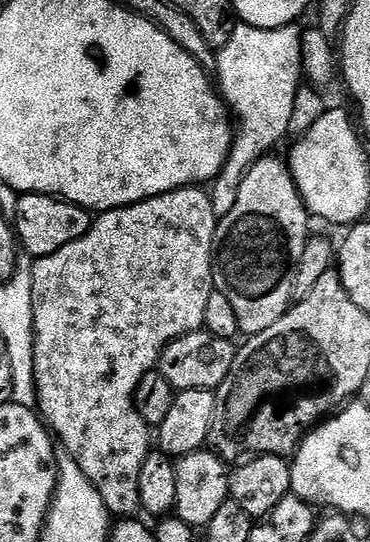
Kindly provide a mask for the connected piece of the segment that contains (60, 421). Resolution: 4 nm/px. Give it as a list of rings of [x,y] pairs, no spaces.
[[[265,155],[249,167],[241,186],[238,187],[238,201],[225,217],[218,218],[214,213],[210,196],[203,188],[189,187],[175,189],[133,205],[124,205],[121,209],[109,209],[101,212],[92,222],[92,226],[82,235],[82,239],[74,239],[74,243],[66,243],[62,251],[54,251],[54,255],[35,258],[31,262],[32,298],[34,299],[34,379],[36,380],[36,405],[39,416],[54,434],[55,440],[62,446],[63,452],[72,458],[74,463],[90,479],[90,483],[102,495],[102,503],[106,503],[109,514],[116,519],[132,519],[141,512],[138,499],[138,474],[142,472],[142,463],[146,463],[150,452],[150,427],[138,415],[136,410],[136,388],[146,374],[153,372],[160,364],[162,351],[174,339],[187,333],[204,329],[206,302],[215,292],[226,295],[234,306],[234,315],[238,315],[240,333],[251,335],[266,331],[273,323],[278,323],[282,315],[286,315],[294,304],[294,275],[298,267],[298,259],[302,259],[302,251],[306,247],[310,230],[308,221],[310,214],[300,198],[298,187],[292,178],[287,164],[275,155]]]

